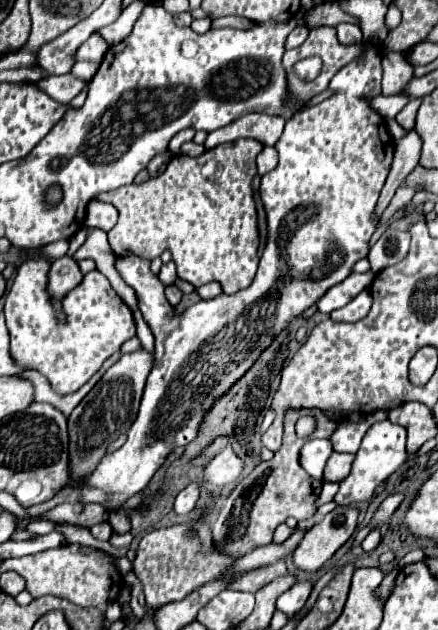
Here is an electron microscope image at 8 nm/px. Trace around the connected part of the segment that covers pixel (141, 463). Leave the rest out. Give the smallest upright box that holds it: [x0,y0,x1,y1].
[79,43,393,511]

